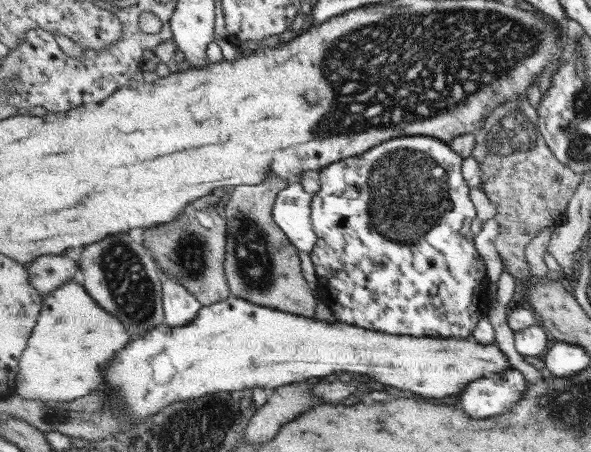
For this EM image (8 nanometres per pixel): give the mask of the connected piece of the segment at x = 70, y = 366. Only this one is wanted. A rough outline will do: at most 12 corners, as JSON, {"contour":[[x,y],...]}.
{"contour":[[84,284],[44,301],[16,393],[95,391],[131,335]]}

